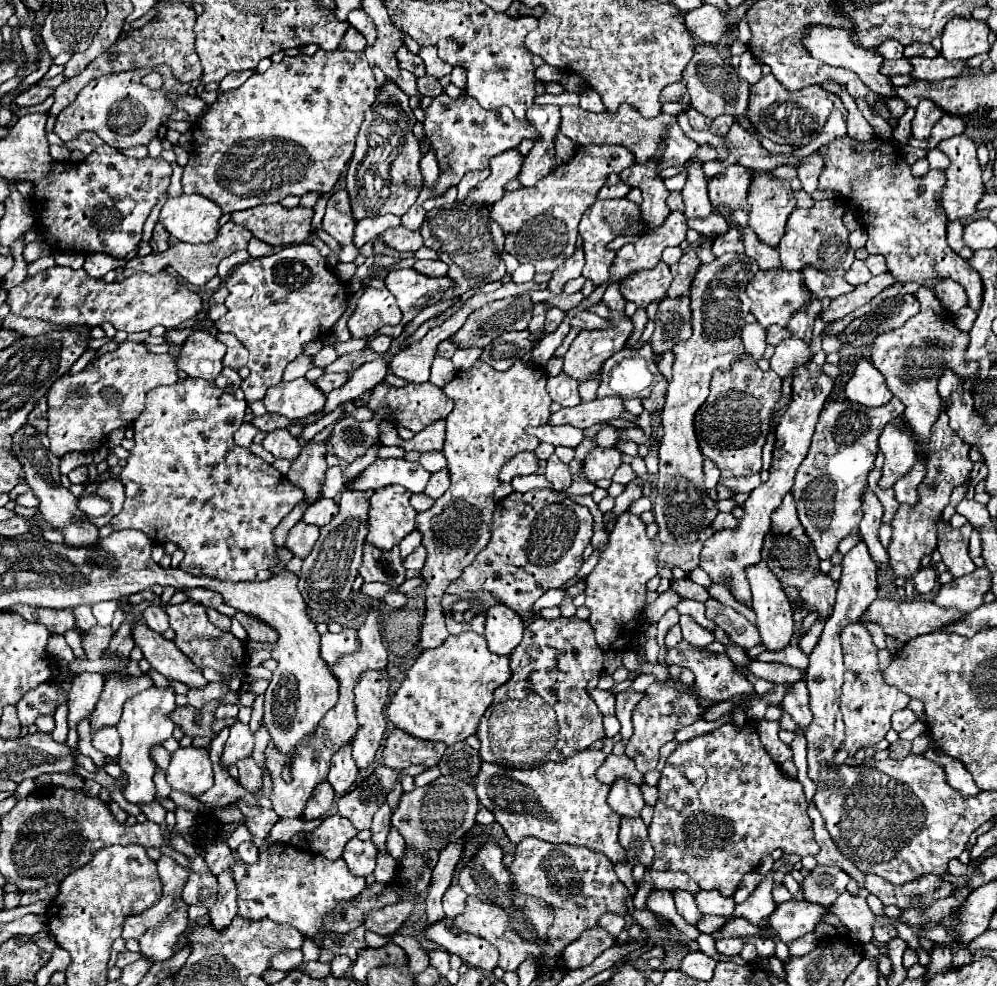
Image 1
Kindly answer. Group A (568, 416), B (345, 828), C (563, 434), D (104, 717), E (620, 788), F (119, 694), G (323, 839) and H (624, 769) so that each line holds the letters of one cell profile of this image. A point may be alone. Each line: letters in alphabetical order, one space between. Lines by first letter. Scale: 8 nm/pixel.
A
B G
C
D F
E
H

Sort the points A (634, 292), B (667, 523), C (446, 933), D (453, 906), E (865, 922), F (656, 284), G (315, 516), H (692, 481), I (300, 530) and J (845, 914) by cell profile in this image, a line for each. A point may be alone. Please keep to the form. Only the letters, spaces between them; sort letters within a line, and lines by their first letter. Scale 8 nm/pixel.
A F
B H
C
D
E J
G
I

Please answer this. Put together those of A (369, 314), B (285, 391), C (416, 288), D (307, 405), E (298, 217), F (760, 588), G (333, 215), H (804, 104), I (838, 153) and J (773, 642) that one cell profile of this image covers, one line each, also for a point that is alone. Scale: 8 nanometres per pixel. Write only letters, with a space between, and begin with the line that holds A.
A
B D
C
E
F J
G
H
I

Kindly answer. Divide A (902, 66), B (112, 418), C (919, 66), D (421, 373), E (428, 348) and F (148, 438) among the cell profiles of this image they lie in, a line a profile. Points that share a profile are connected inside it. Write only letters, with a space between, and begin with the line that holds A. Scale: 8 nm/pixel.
A
B
C
D E
F

